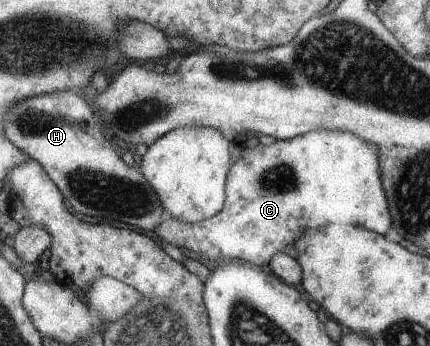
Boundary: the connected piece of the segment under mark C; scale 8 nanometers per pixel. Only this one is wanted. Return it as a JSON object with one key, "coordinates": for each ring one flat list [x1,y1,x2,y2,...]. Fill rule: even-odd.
{"coordinates":[[338,130,311,131,292,139,276,139,270,146,241,146,237,149,233,169,229,170,225,206,220,213,190,224,164,217,153,231,177,248,188,249,208,259,235,257,254,265,267,265,275,253,284,253,286,246,291,246,301,234,302,224,305,225,309,220,323,224,360,226,383,236,393,222,390,222,389,204,382,186,378,154,379,147,376,144]]}

